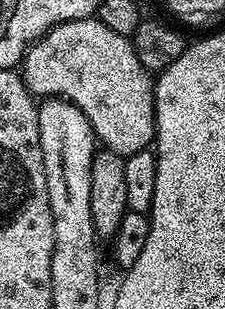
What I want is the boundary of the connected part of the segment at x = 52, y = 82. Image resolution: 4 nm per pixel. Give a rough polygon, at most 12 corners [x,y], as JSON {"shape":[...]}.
{"shape":[[95,16],[29,45],[24,85],[121,157],[153,144],[154,77]]}

